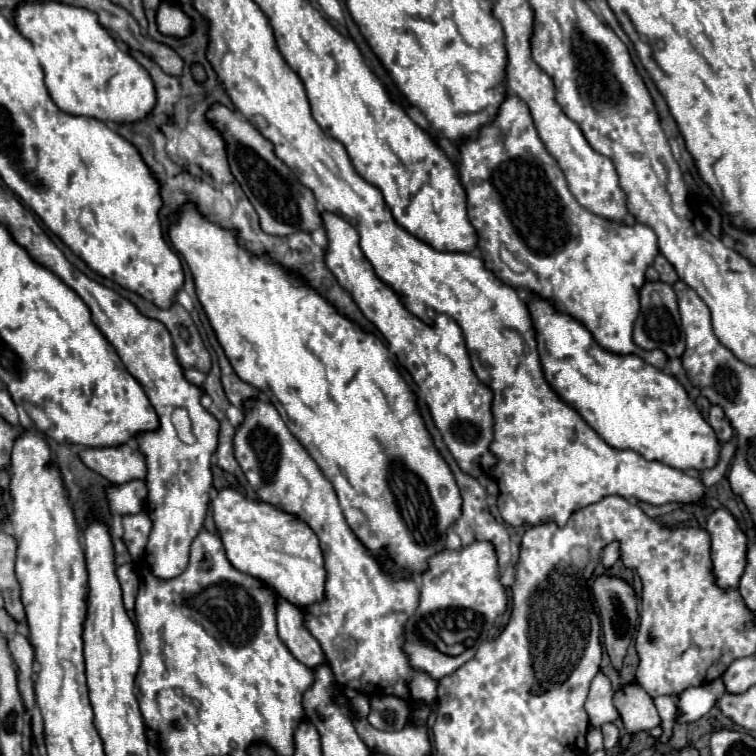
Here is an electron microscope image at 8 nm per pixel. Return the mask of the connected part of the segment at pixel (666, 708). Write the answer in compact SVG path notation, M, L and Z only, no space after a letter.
M668 695L656 697L654 703L656 703L656 709L662 717L662 727L664 727L664 735L660 737L660 741L666 741L672 733L672 725L674 725L674 717L676 717L676 705L674 705L674 699Z

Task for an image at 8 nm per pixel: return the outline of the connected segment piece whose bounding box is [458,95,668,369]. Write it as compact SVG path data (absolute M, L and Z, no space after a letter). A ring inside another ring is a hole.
M506 95L494 121L480 127L474 139L464 139L458 151L460 181L468 195L468 217L478 233L478 245L482 249L486 267L494 271L506 285L520 287L524 291L532 291L544 299L550 299L560 311L578 319L606 351L622 355L636 351L636 355L646 363L654 365L656 369L664 369L668 357L662 351L642 351L632 341L632 325L638 317L638 293L646 281L644 273L658 255L656 233L648 225L626 225L584 209L570 193L558 161L554 161L554 157L540 141L530 117L530 109L520 97ZM502 247L516 253L516 257L526 263L528 271L514 273L506 263L502 263Z

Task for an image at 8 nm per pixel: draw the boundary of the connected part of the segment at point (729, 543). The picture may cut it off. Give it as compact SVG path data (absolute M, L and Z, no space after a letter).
M714 511L706 521L712 539L712 571L720 589L736 589L746 569L746 533L728 511Z

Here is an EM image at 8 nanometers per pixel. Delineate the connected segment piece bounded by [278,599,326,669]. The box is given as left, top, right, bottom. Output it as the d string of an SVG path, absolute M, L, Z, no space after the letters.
M278 599L278 635L286 643L290 653L306 667L314 669L326 663L320 643L312 637L302 621L302 609L290 605L284 599Z

